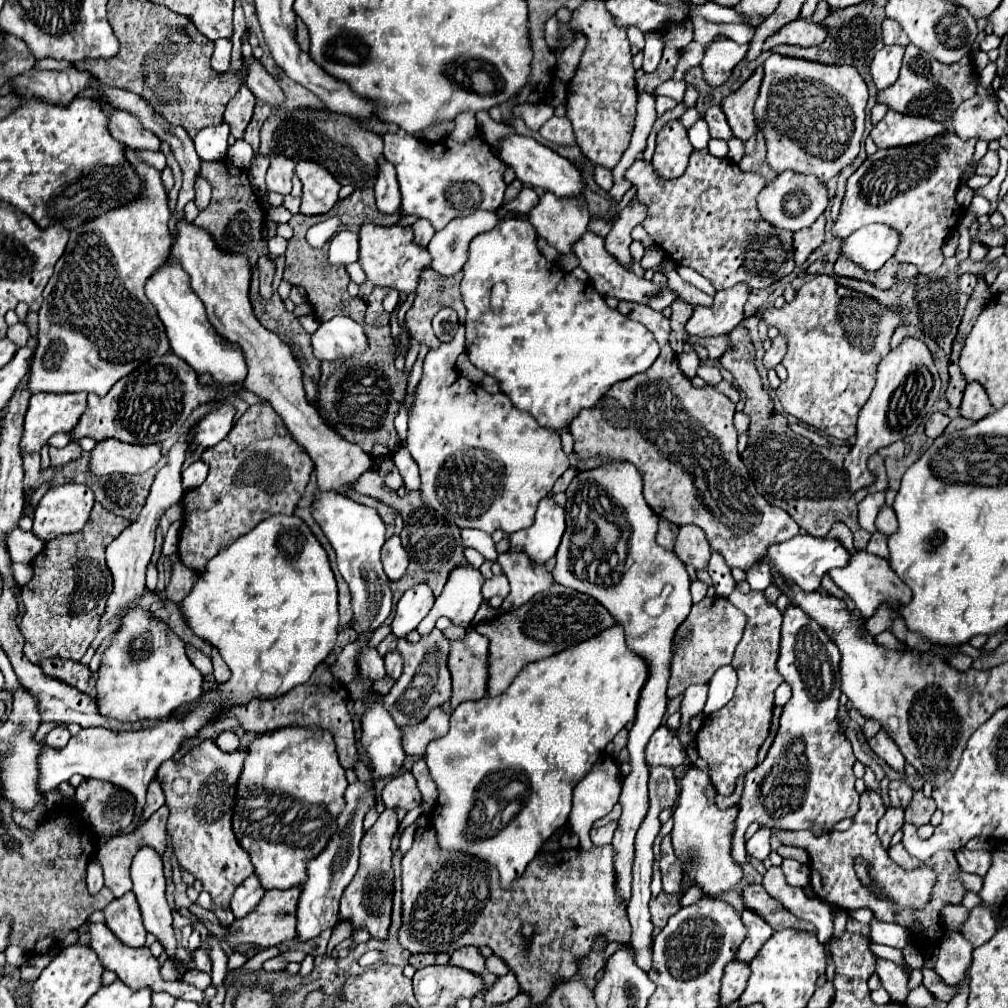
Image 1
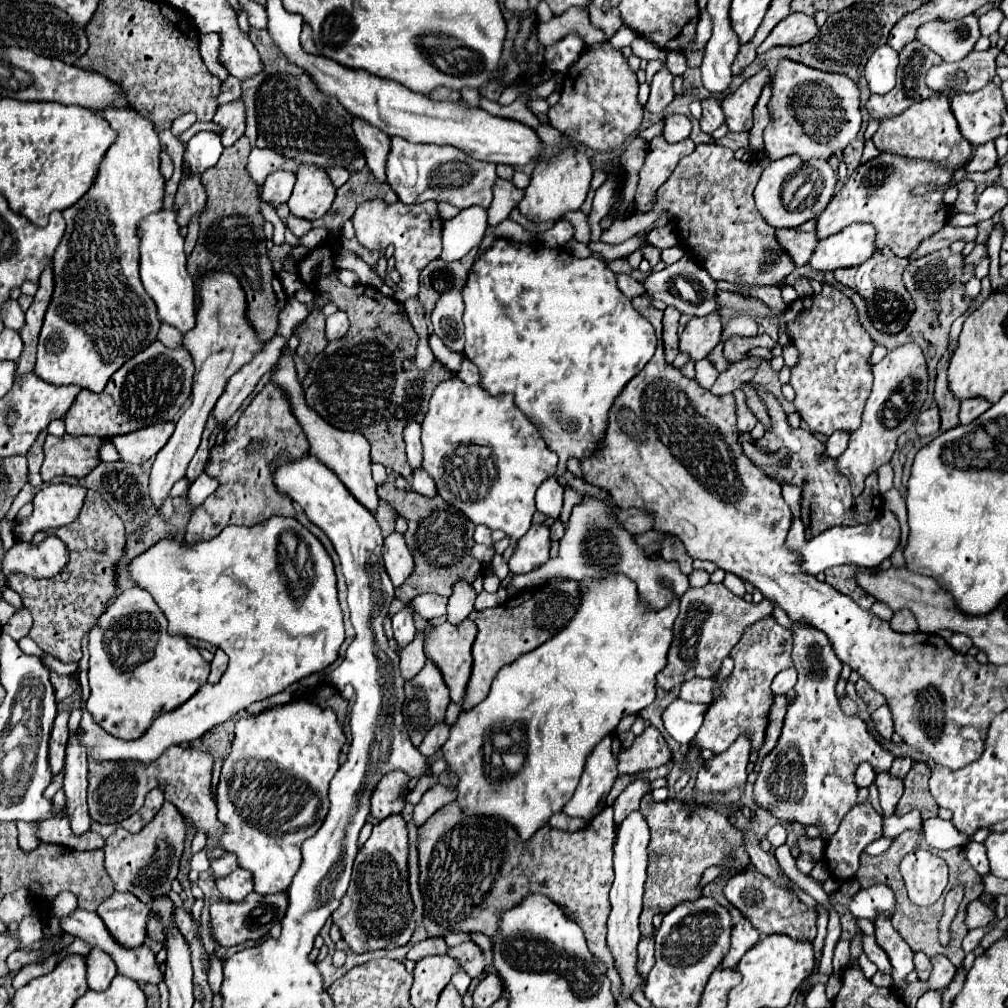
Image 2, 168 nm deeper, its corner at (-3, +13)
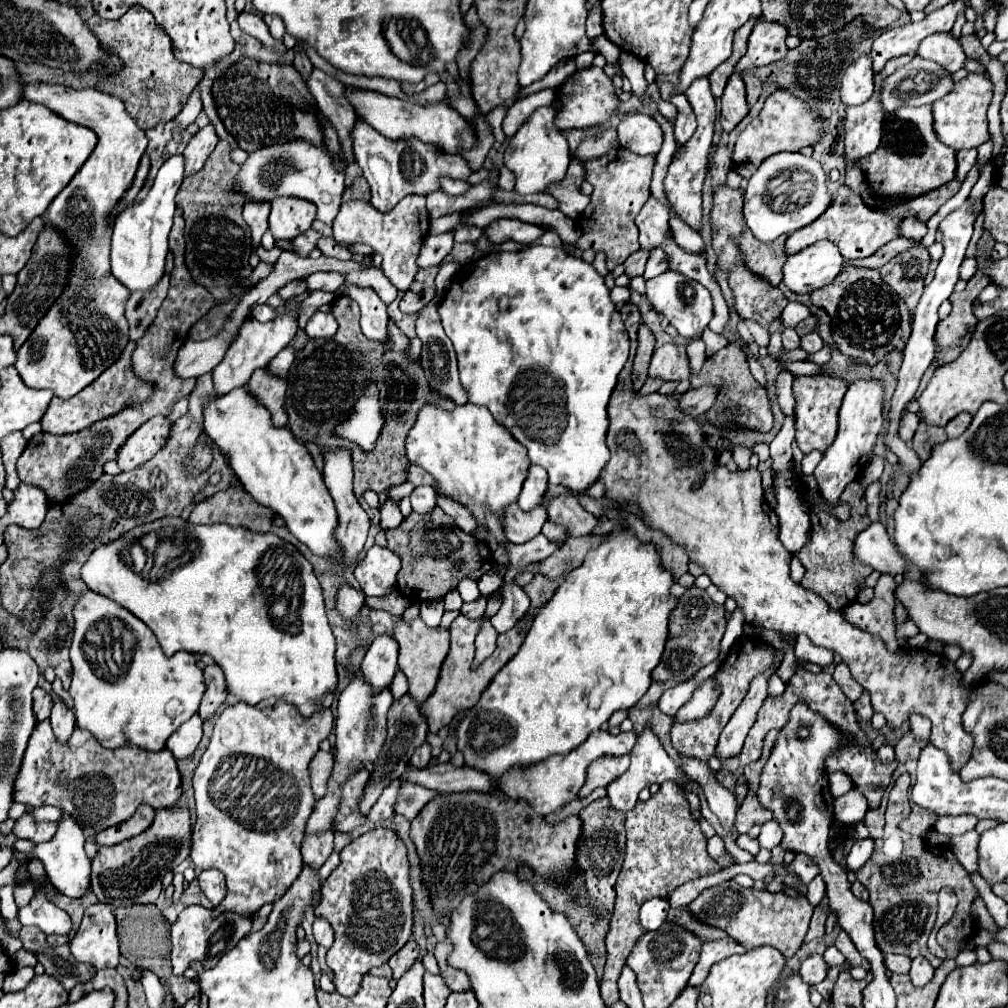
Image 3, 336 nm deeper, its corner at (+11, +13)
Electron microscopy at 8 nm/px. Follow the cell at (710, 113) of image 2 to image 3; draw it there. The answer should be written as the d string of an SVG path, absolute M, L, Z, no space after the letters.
M673 95L671 103L677 107L677 119L673 123L675 141L677 141L677 145L683 145L693 135L693 129L697 127L697 119L693 117L693 111L689 109L689 101L685 95L681 95L681 97Z

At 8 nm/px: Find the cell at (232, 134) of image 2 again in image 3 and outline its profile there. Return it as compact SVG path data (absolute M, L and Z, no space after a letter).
M205 125L203 129L199 129L193 139L187 143L185 151L183 151L183 159L185 159L185 175L183 177L191 177L197 171L201 171L201 167L205 165L207 157L211 155L211 151L217 145L217 135L213 125Z

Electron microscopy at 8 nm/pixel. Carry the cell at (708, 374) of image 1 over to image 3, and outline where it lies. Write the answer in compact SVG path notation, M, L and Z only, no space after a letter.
M695 339L687 345L687 353L689 353L689 363L691 369L697 373L697 369L701 369L703 361L705 361L705 343L701 339Z

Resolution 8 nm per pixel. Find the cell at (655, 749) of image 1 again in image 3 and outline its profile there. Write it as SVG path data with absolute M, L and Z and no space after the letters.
M629 755L625 757L599 757L597 761L593 761L587 769L587 779L585 785L579 791L579 799L589 797L593 789L597 787L607 787L613 779L617 779L619 775L625 773L625 769L629 767Z

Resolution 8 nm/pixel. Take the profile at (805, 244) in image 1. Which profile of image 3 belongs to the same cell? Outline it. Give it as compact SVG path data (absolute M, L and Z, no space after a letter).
M745 227L741 237L737 239L737 245L739 245L739 251L743 253L745 267L751 273L763 277L769 285L777 287L781 283L781 265L787 261L787 255L783 251L785 241L787 237L779 237L777 241L761 243Z

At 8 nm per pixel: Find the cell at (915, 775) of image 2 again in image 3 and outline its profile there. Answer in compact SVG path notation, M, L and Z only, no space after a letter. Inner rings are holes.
M911 731L905 733L901 737L901 741L897 743L895 755L897 755L899 767L895 771L895 777L901 773L904 774L895 781L893 789L891 789L892 786L887 788L881 805L877 809L867 811L867 815L865 815L863 823L867 825L867 829L873 835L881 835L883 825L885 825L885 833L881 839L875 839L875 849L873 849L871 859L855 875L857 875L857 881L861 881L865 885L865 889L869 891L869 903L875 911L873 929L875 929L875 941L877 941L879 951L881 953L901 953L911 959L915 959L917 955L923 955L933 967L937 967L937 965L941 965L941 959L931 955L927 949L927 939L929 939L931 929L937 919L937 893L943 887L951 887L959 897L959 905L957 905L959 919L955 913L953 921L949 923L949 959L955 959L961 949L961 941L973 939L973 935L977 933L975 919L971 917L971 905L979 897L979 891L973 885L969 873L961 867L961 863L951 853L949 847L931 847L925 843L925 839L903 833L903 831L929 831L929 829L933 829L933 823L937 821L937 815L933 815L933 811L921 809L919 805L913 807L913 811L911 811L909 802L912 786L908 773L911 775L914 773L914 778L916 777L915 770L919 753L925 745L929 745L929 741L917 741ZM890 790L891 793L889 793ZM888 795L889 807L887 807ZM886 808L887 813L885 813ZM910 812L911 815L909 815ZM885 817L887 817L887 823L885 823ZM897 823L899 823L899 827L897 827Z

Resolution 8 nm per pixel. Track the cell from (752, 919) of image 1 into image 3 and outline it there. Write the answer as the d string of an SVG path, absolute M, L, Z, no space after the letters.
M725 937L721 941L709 941L701 947L701 953L699 953L699 959L697 959L697 965L693 969L693 975L689 979L689 987L699 987L707 975L709 975L709 969L713 963L721 961L721 959L727 959L731 955L741 955L745 953L747 949L741 947L741 943L733 941L731 937Z

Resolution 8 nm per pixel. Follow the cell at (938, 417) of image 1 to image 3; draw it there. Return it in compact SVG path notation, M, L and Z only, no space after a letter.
M905 413L901 419L901 427L899 427L899 437L903 441L911 441L915 431L919 427L919 417L915 413Z

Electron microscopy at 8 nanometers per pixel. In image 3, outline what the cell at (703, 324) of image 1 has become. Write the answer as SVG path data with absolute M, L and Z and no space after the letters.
M673 343L659 347L653 353L653 359L647 369L647 377L661 379L661 381L673 381L677 383L673 393L675 395L685 393L691 387L689 385L689 359L687 359L685 347L673 345Z

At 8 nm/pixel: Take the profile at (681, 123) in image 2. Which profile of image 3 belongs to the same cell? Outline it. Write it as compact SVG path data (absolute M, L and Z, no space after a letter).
M631 115L617 125L621 147L637 155L657 155L663 143L661 127L649 115Z

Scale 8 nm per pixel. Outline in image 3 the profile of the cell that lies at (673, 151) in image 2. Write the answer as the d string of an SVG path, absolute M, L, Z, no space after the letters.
M619 147L613 151L611 159L609 155L603 155L599 159L585 161L585 181L589 181L595 189L591 195L591 203L583 211L583 215L577 219L581 227L581 239L577 239L575 247L581 251L591 249L595 253L603 251L607 257L607 269L613 271L617 265L625 263L625 259L639 249L637 241L637 225L635 217L641 211L641 205L649 199L649 183L651 183L651 171L653 171L655 157L637 157L635 153L629 153L629 149Z

